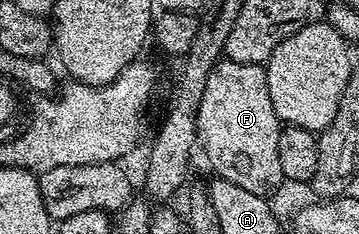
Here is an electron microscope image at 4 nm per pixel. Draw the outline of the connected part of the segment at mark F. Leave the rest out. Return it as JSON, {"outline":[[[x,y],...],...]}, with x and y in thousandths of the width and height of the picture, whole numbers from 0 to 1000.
{"outline":[[[632,252],[596,274],[554,436],[549,577],[557,628],[571,628],[571,667],[613,765],[655,778],[655,795],[677,795],[677,812],[699,812],[699,829],[747,842],[749,821],[788,786],[777,726],[777,573],[786,543],[783,513],[755,453],[755,385],[744,385],[744,316],[730,278]]]}

